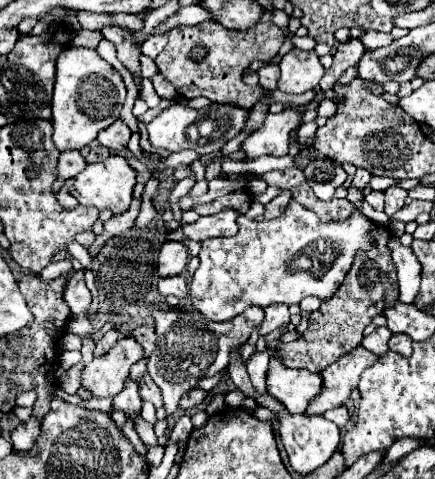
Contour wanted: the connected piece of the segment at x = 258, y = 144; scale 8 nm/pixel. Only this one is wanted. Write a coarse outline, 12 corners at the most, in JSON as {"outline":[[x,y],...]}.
{"outline":[[296,110],[268,114],[242,142],[250,162],[288,154],[288,134],[300,124]]}

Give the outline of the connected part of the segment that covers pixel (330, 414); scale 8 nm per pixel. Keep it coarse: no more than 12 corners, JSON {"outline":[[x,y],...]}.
{"outline":[[346,406],[332,408],[322,416],[332,420],[338,428],[348,422]]}

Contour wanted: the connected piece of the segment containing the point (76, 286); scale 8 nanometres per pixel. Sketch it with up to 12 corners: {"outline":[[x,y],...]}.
{"outline":[[84,270],[72,274],[64,302],[72,314],[86,316],[92,294]]}

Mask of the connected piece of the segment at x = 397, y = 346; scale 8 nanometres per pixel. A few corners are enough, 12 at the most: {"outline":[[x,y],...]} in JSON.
{"outline":[[392,334],[390,350],[404,356],[412,354],[412,338]]}

